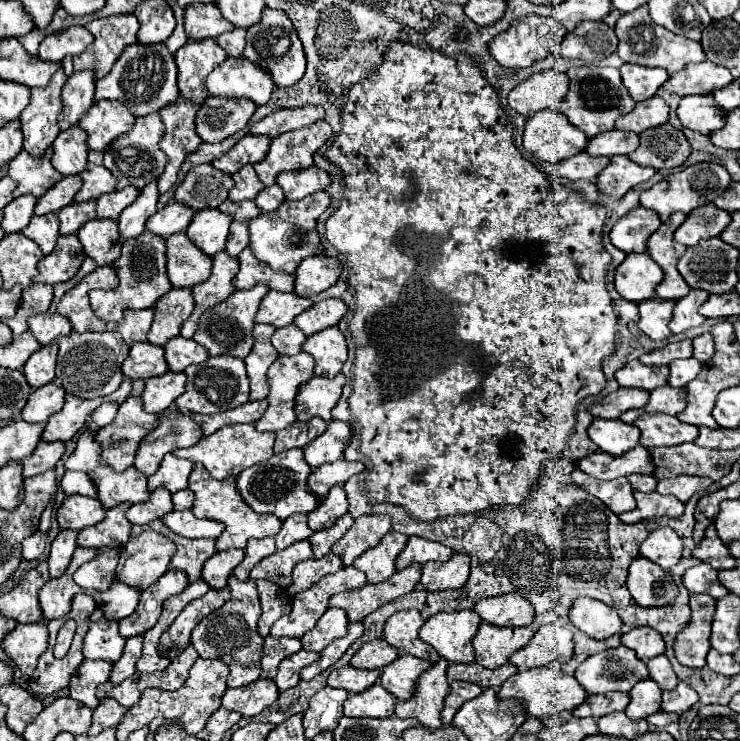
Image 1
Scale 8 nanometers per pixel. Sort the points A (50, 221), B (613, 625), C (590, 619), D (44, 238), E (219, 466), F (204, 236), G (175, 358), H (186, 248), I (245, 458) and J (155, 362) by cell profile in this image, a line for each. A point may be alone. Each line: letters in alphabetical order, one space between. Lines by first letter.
A D
B C
E I
F
G
H
J

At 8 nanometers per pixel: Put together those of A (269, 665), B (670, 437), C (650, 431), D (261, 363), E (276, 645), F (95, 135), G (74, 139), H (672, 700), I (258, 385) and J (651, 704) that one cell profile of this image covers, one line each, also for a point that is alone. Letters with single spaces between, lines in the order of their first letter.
A E
B C
D I
F
G
H
J

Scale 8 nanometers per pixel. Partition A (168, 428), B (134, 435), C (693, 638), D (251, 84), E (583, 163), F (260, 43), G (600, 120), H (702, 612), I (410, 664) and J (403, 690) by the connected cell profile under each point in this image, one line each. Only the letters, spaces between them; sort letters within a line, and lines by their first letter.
A
B
C H
D
E
F
G
I J

